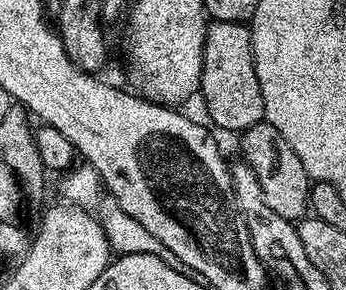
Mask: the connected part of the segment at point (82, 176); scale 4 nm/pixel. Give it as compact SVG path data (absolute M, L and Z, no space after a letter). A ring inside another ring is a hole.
M79 164L77 167L71 168L63 177L66 177L62 181L62 193L66 196L63 198L69 204L77 205L79 209L89 209L93 212L102 225L110 248L115 254L156 255L160 259L164 259L164 263L168 263L168 267L172 267L172 271L187 272L186 265L180 263L180 259L176 259L176 255L172 255L172 251L168 251L168 247L164 247L164 243L160 243L160 239L156 239L148 231L144 231L144 227L140 227L140 223L136 223L136 219L132 219L132 215L123 211L120 203L116 203L116 199L106 192L102 180L98 178L98 172L91 165Z

